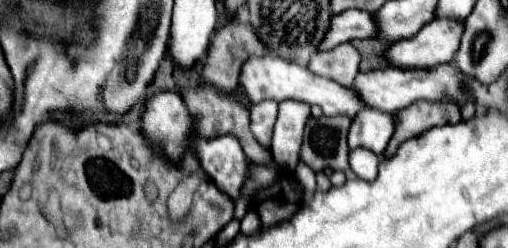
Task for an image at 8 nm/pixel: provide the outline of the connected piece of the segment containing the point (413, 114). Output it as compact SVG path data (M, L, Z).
M443 100L443 102L415 102L411 104L411 108L393 112L393 120L395 120L395 132L389 140L389 146L385 148L383 156L393 156L395 148L399 148L401 142L409 140L411 136L419 136L423 134L423 124L427 124L425 128L433 128L435 126L445 126L445 124L457 124L461 120L461 112L457 108L457 102L453 100Z

